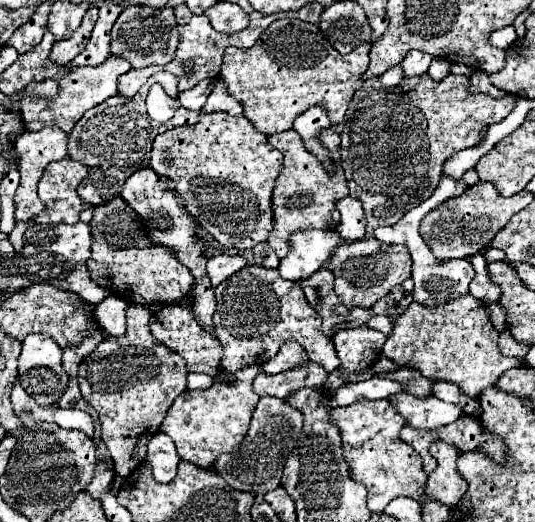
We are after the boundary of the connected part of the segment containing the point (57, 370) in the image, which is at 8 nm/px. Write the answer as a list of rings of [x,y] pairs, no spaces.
[[[27,335],[27,339],[23,341],[23,351],[19,355],[19,381],[23,389],[39,405],[43,407],[55,405],[69,383],[69,375],[61,365],[61,347],[53,339],[47,339],[45,335]]]

